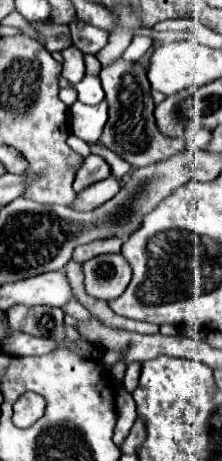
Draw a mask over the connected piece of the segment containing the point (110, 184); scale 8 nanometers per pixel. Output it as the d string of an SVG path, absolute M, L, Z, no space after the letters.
M110 176L106 180L100 180L100 182L94 182L94 184L86 186L86 190L78 192L74 202L70 204L70 208L78 210L78 212L94 210L100 204L108 202L110 198L114 198L114 194L118 194L118 190L120 190L120 182L114 176Z

